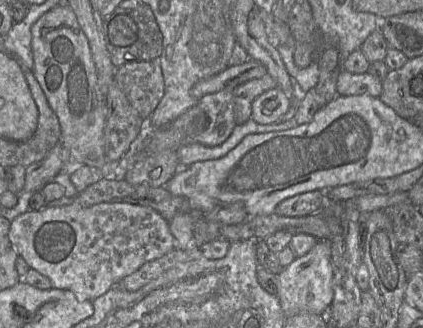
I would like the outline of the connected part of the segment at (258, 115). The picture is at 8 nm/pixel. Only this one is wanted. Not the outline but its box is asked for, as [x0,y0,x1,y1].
[251,88,290,125]

